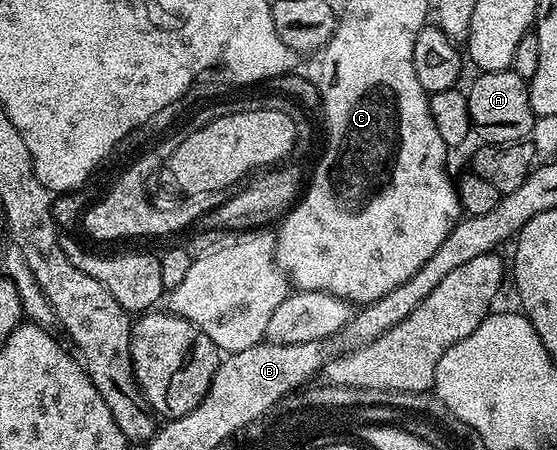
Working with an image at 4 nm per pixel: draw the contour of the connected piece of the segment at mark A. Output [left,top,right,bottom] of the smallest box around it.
[466,70,537,144]

